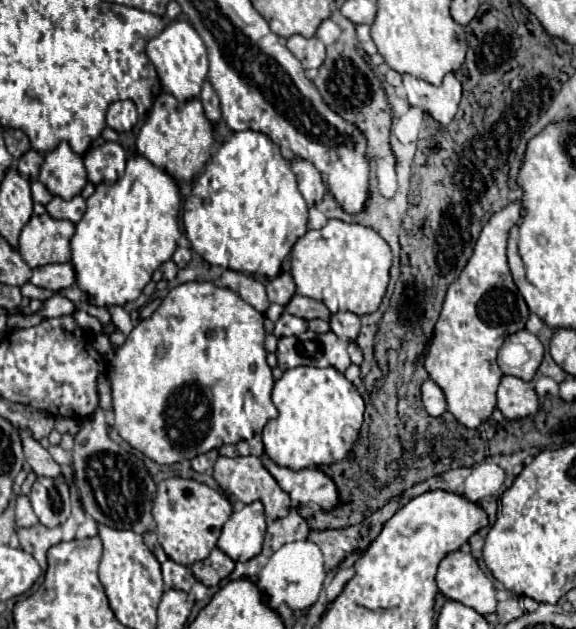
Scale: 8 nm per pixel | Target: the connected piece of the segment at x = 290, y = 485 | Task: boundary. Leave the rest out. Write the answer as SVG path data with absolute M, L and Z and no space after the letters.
M268 456L262 458L268 472L278 480L278 484L288 492L294 506L314 502L324 510L332 510L340 506L340 494L330 476L326 476L318 468L304 468L304 470L290 470L284 466L274 464Z

